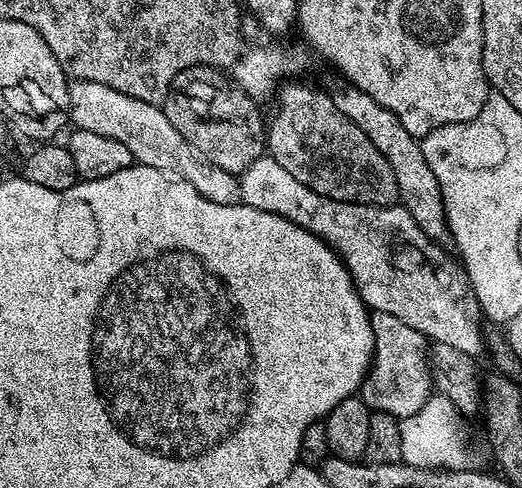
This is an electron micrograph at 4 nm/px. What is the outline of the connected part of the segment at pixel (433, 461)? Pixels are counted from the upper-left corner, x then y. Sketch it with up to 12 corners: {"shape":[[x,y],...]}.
{"shape":[[449,398],[424,400],[402,417],[402,463],[472,467]]}

